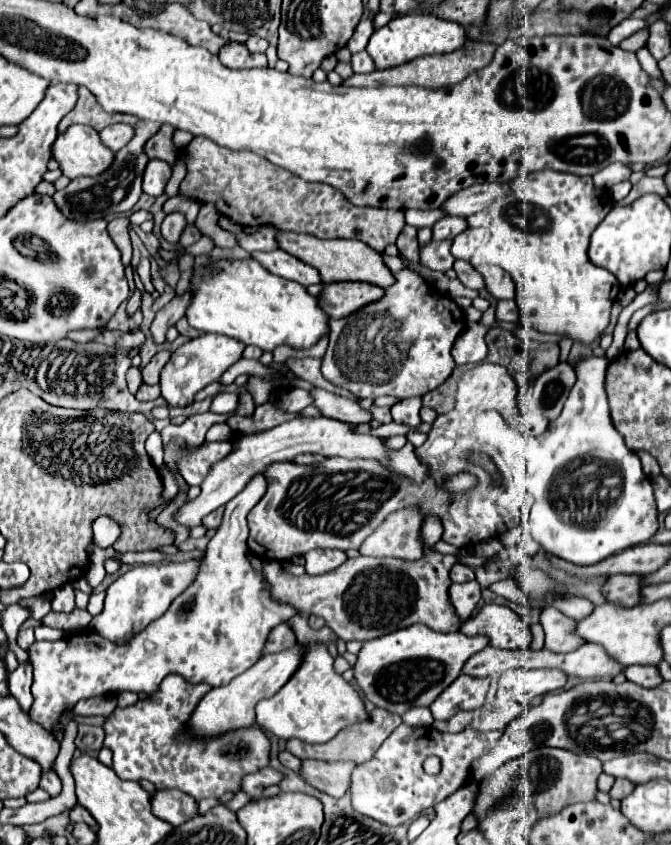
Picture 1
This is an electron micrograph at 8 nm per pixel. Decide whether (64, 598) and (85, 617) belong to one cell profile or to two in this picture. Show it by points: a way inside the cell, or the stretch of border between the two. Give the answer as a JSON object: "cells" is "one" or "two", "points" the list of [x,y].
{"cells":"two","points":[[51,611],[56,611],[57,613],[68,613],[74,610],[75,607]]}

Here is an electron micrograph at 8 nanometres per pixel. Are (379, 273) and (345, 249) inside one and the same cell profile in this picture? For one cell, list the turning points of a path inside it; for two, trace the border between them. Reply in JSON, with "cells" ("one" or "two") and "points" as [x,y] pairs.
{"cells":"one","points":[[362,263]]}

